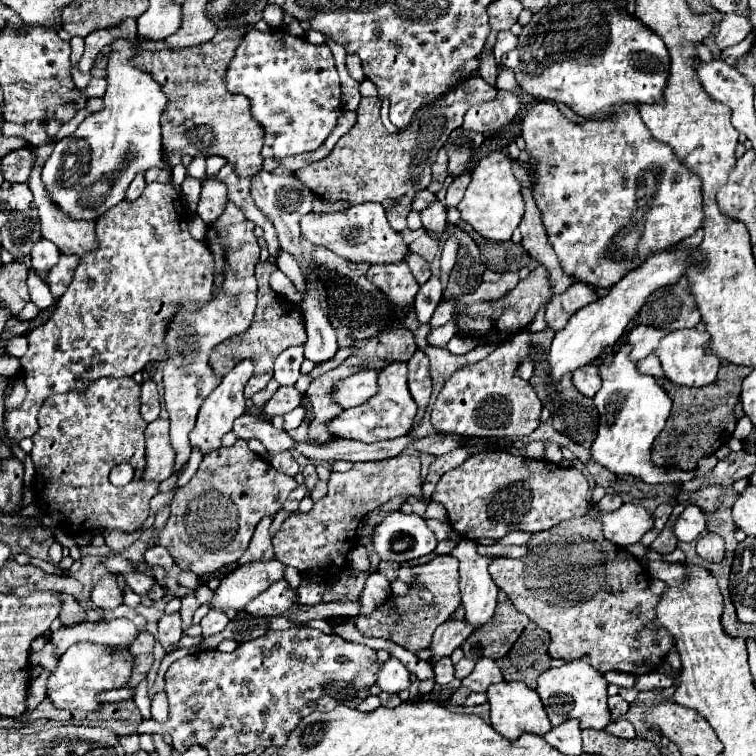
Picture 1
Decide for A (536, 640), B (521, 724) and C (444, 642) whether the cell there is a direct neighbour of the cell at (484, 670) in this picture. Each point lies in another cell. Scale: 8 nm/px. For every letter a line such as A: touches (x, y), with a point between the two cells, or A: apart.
A: touches (499, 669)
B: touches (493, 684)
C: apart

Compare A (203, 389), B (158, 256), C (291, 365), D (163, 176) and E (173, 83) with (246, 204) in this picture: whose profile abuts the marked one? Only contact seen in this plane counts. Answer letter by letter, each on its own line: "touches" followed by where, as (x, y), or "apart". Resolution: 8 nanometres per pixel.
A: touches (242, 212)
B: apart
C: apart
D: apart
E: touches (237, 173)

